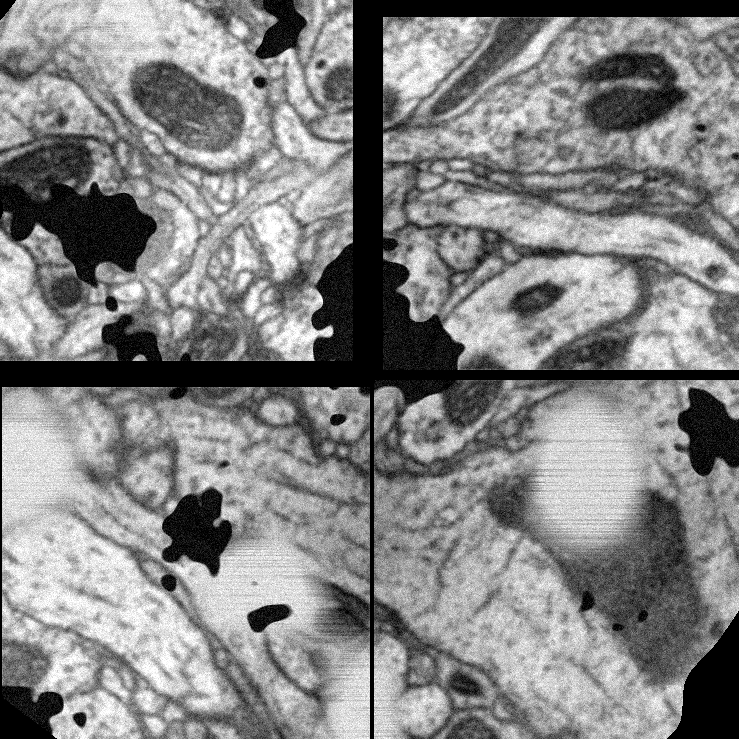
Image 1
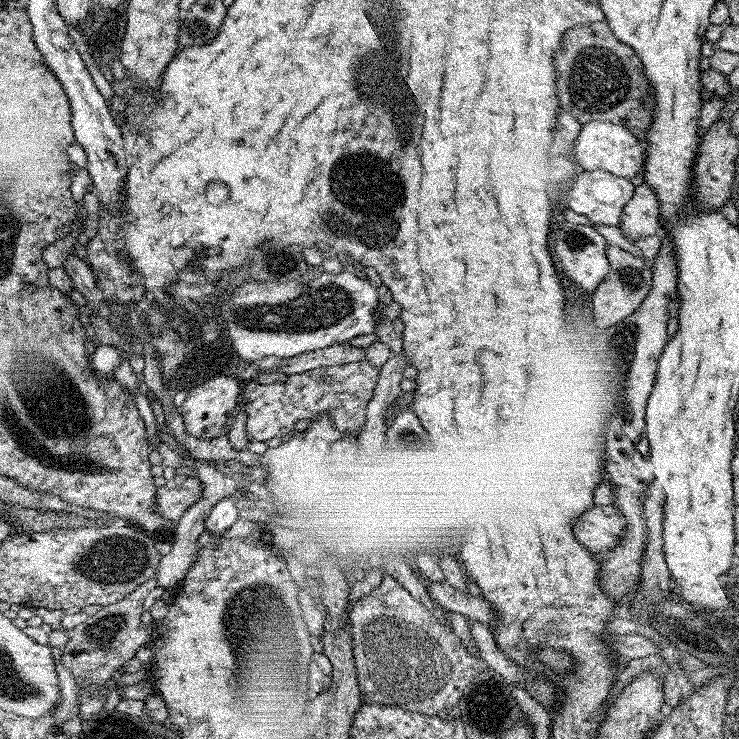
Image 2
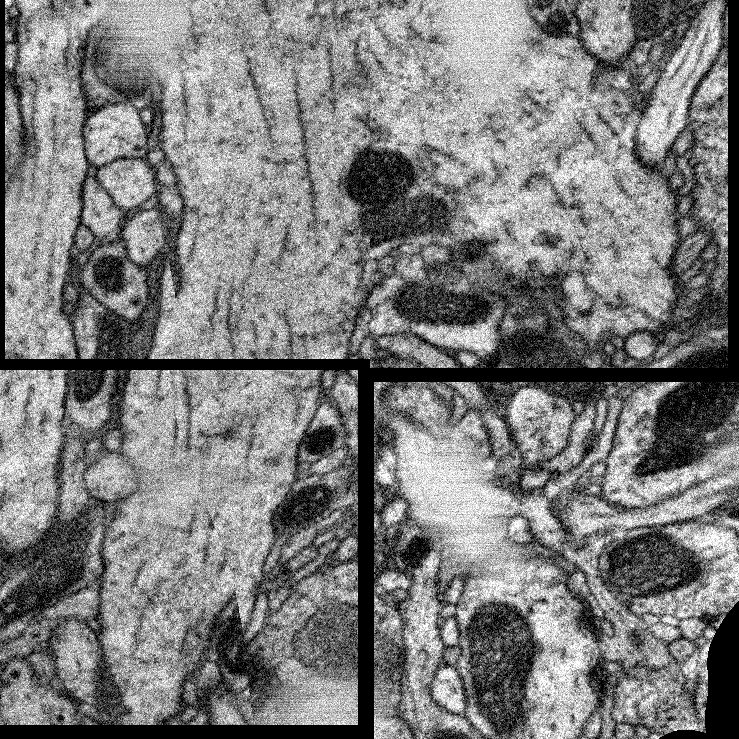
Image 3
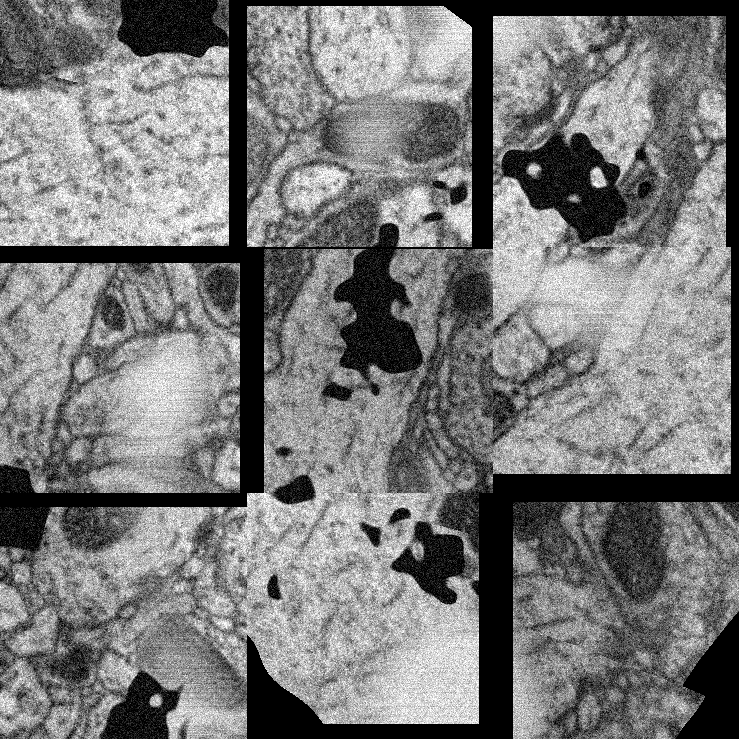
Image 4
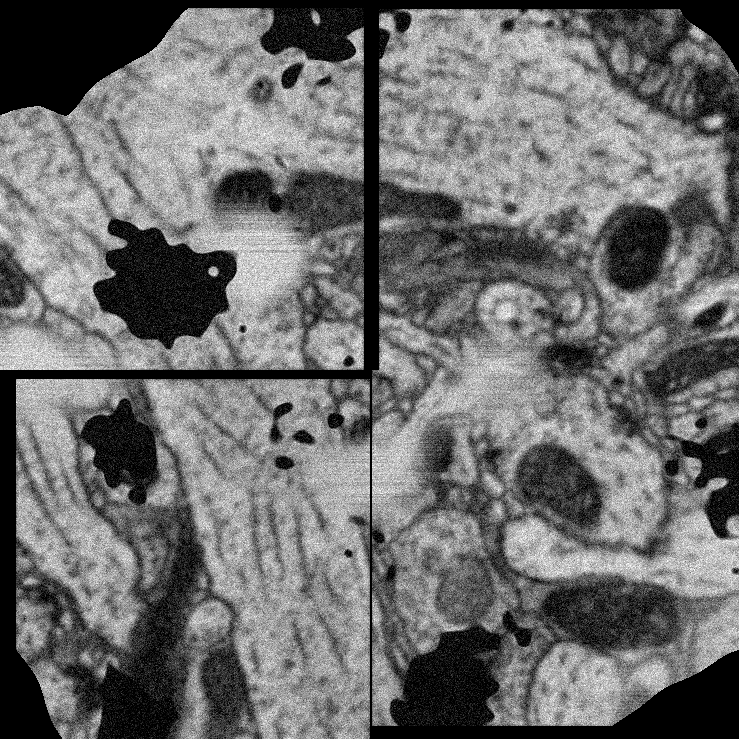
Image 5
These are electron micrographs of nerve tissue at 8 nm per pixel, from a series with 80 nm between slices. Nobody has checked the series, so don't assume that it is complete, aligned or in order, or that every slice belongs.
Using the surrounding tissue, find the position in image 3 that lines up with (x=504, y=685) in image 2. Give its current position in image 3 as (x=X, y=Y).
(x=225, y=620)

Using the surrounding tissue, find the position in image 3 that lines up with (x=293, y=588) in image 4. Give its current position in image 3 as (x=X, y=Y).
(x=255, y=4)

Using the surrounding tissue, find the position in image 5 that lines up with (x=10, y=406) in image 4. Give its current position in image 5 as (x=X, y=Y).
(x=257, y=349)

